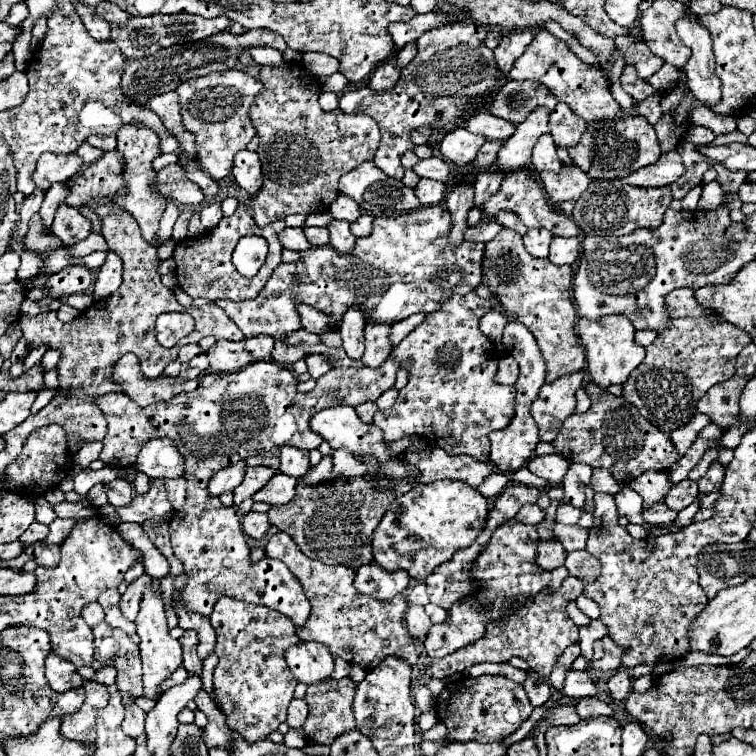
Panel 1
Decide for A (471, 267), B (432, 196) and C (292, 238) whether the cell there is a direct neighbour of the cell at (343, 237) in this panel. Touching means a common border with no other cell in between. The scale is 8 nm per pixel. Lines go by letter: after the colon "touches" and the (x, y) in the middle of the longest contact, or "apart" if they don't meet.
A: touches (343, 254)
B: apart
C: apart

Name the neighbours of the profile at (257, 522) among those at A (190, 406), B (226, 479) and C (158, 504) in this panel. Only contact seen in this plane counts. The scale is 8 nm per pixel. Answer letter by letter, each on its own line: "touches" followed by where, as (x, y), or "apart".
A: touches (242, 527)
B: apart
C: apart

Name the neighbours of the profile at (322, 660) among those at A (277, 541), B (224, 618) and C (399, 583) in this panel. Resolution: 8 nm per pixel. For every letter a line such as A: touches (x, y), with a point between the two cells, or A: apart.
A: touches (322, 644)
B: touches (286, 661)
C: apart

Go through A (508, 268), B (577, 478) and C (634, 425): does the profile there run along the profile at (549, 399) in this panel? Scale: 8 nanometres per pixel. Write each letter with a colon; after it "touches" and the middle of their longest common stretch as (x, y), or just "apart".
A: touches (564, 376)
B: apart
C: touches (562, 425)

